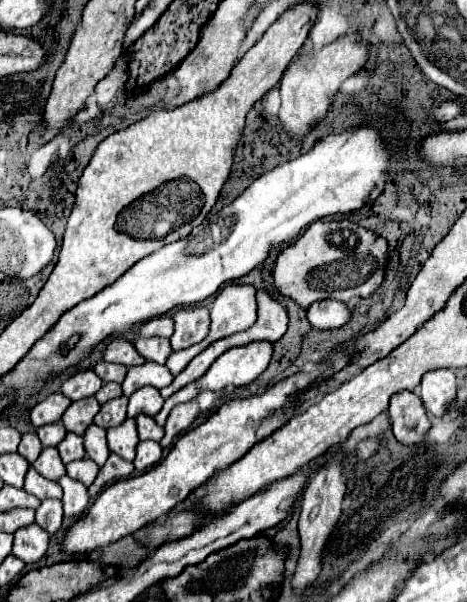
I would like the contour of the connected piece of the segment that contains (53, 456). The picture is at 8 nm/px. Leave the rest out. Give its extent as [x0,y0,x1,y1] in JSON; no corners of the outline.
[34,447,66,481]

